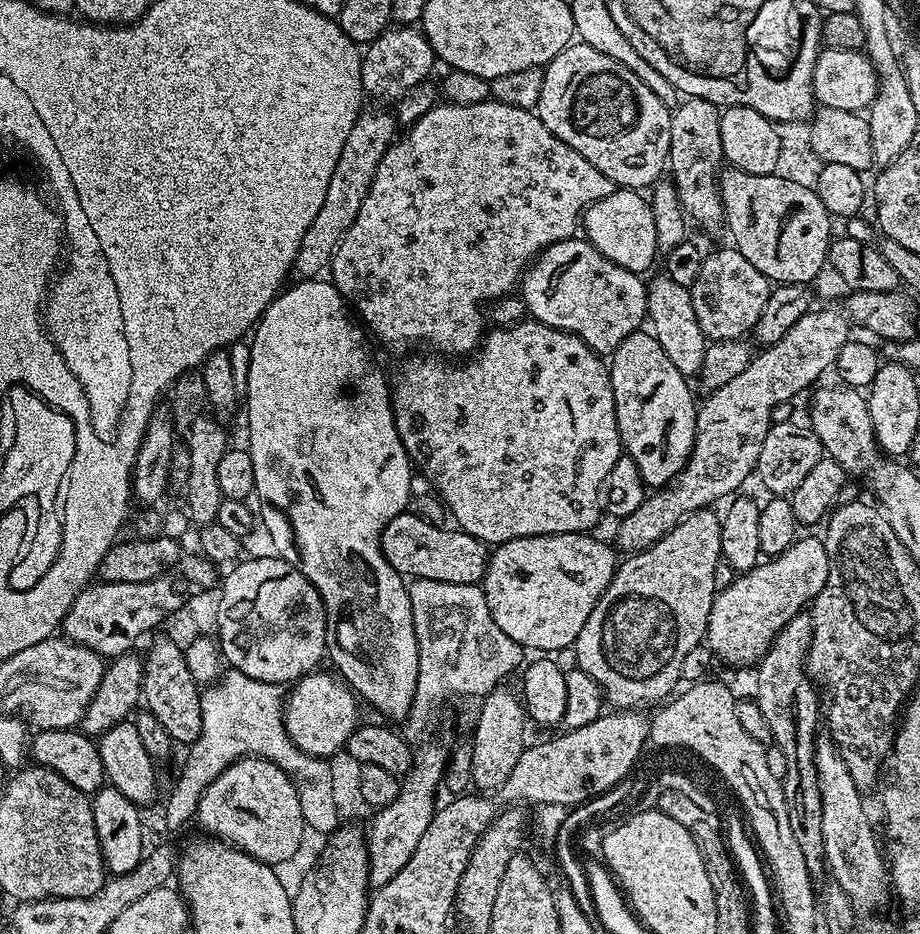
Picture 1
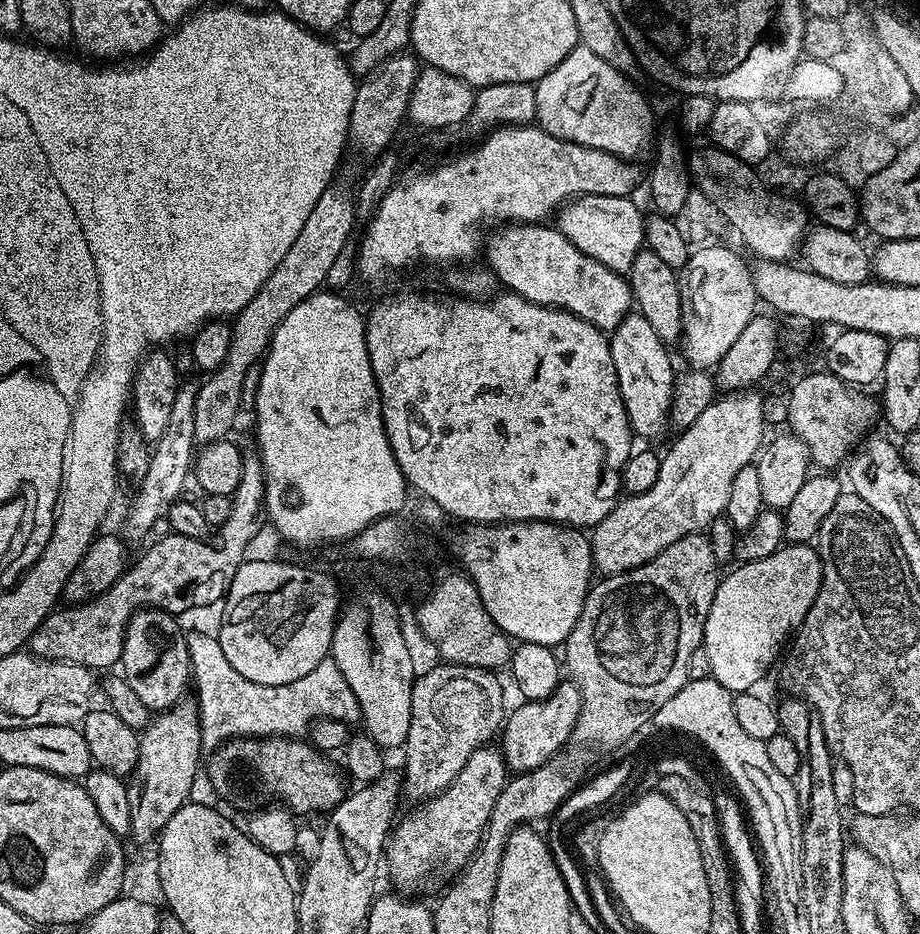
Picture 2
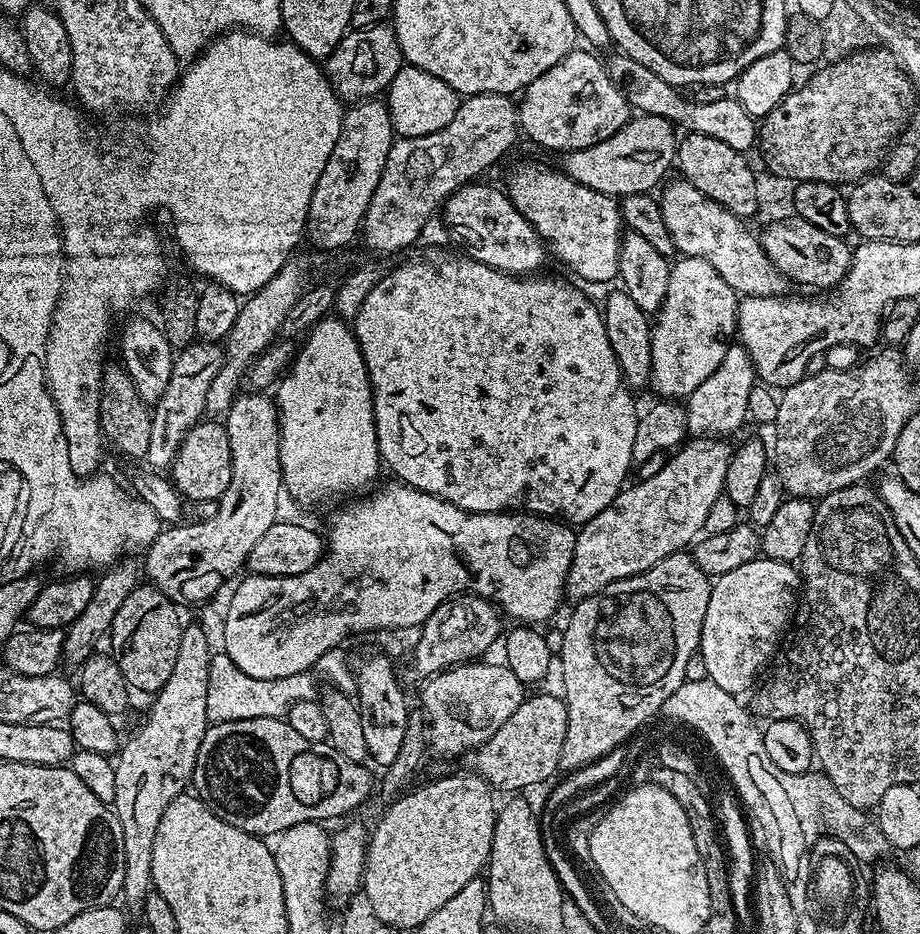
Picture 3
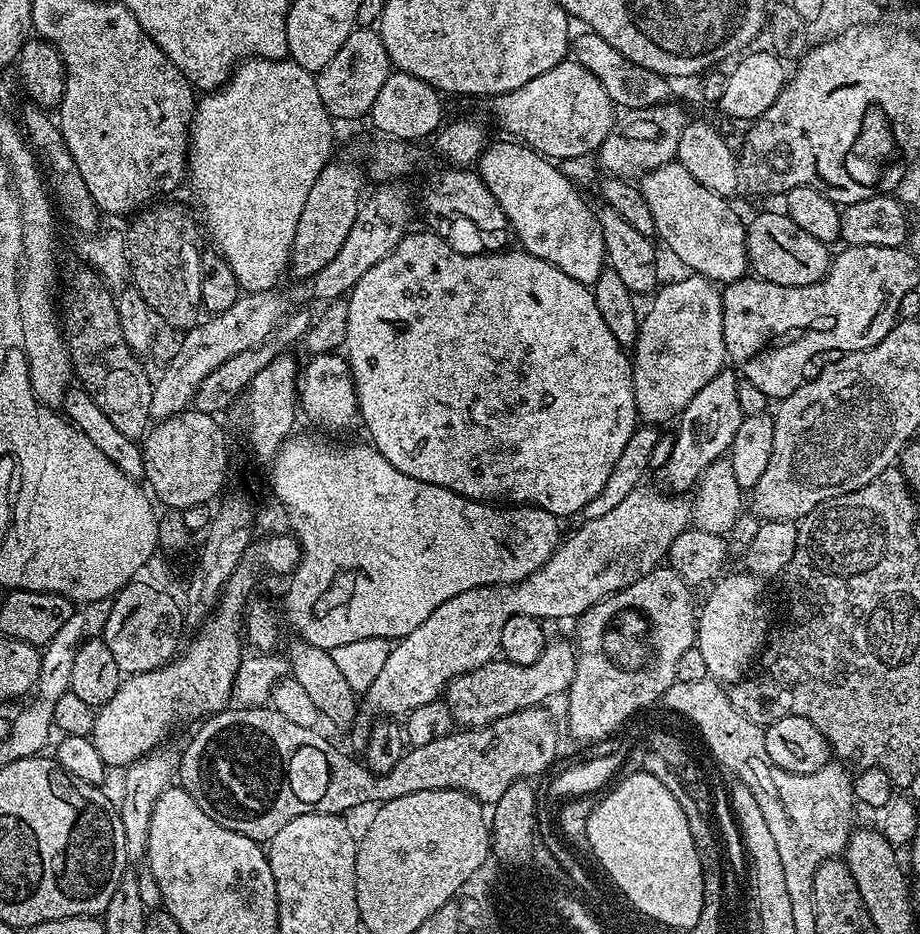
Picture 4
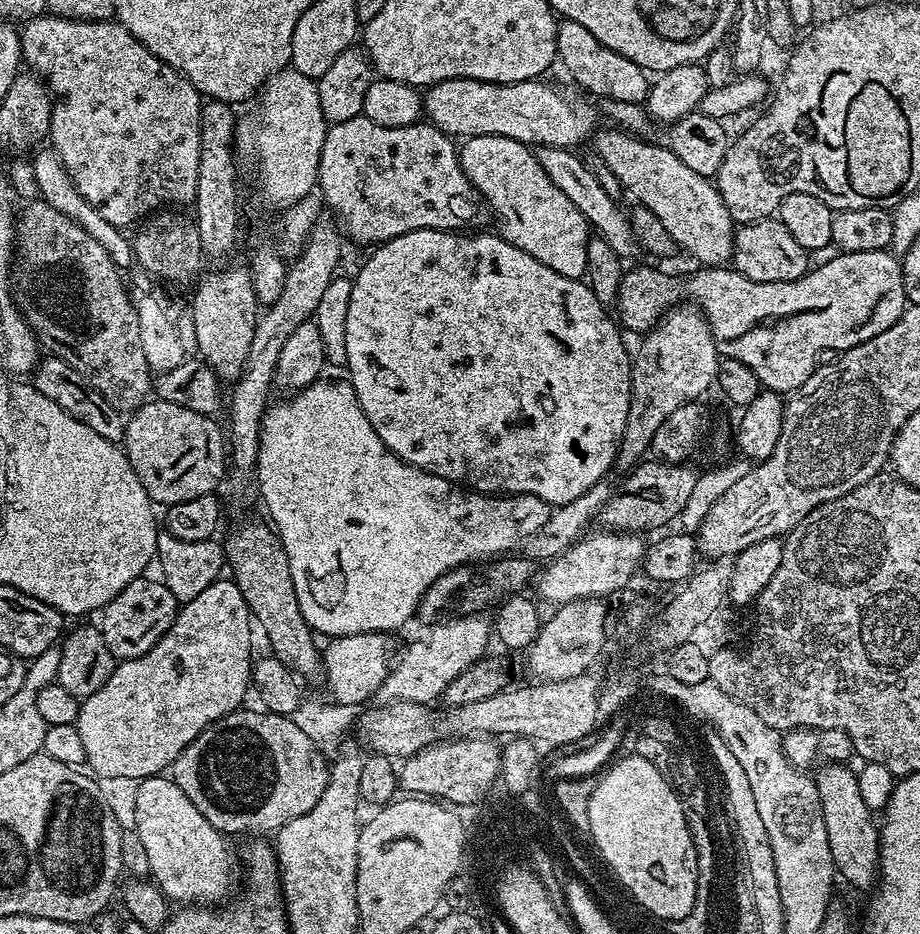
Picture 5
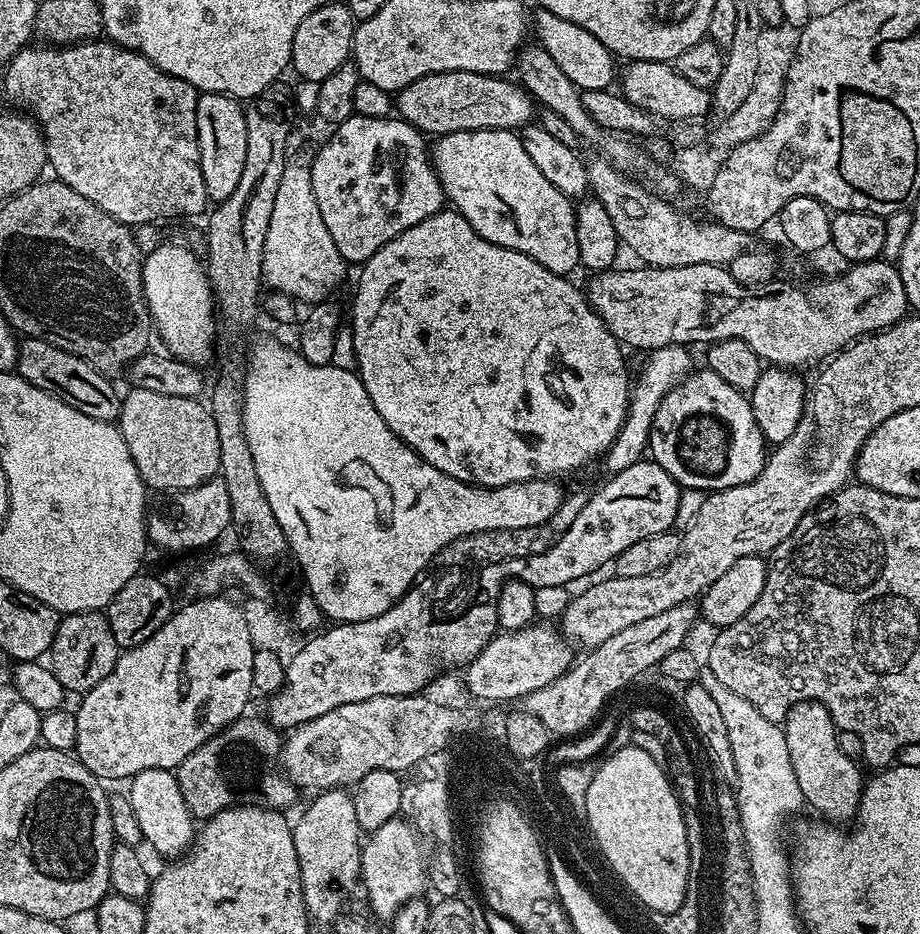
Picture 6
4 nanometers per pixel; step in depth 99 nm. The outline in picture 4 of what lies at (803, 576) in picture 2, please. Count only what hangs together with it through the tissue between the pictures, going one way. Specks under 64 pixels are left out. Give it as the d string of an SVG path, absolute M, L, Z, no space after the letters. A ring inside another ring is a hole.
M727 571L714 583L714 587L701 605L697 617L697 643L709 677L722 684L733 684L743 679L748 666L764 644L768 630L766 608L762 602L763 584L748 572Z

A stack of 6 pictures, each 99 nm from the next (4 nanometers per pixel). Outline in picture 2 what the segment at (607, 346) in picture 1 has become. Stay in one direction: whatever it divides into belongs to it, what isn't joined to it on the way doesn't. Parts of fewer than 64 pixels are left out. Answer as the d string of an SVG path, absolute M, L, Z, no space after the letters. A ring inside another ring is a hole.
M512 222L493 231L496 233L489 240L487 237L486 240L487 267L495 272L501 285L509 293L547 308L560 308L564 312L569 312L590 322L590 326L599 328L601 332L611 334L620 325L622 318L626 318L629 312L633 311L632 287L621 273L614 272L606 266L602 266L597 260L582 254L568 238L562 235L559 227L547 228L548 226L544 222L539 224Z

